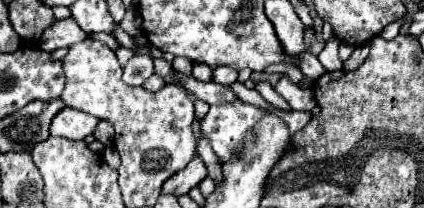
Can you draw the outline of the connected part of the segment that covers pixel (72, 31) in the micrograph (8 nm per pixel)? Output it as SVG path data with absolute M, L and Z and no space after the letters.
M69 17L69 19L57 21L49 31L45 31L45 35L41 35L41 39L39 39L39 47L45 51L55 51L59 47L71 47L71 45L83 41L85 37L87 35Z

